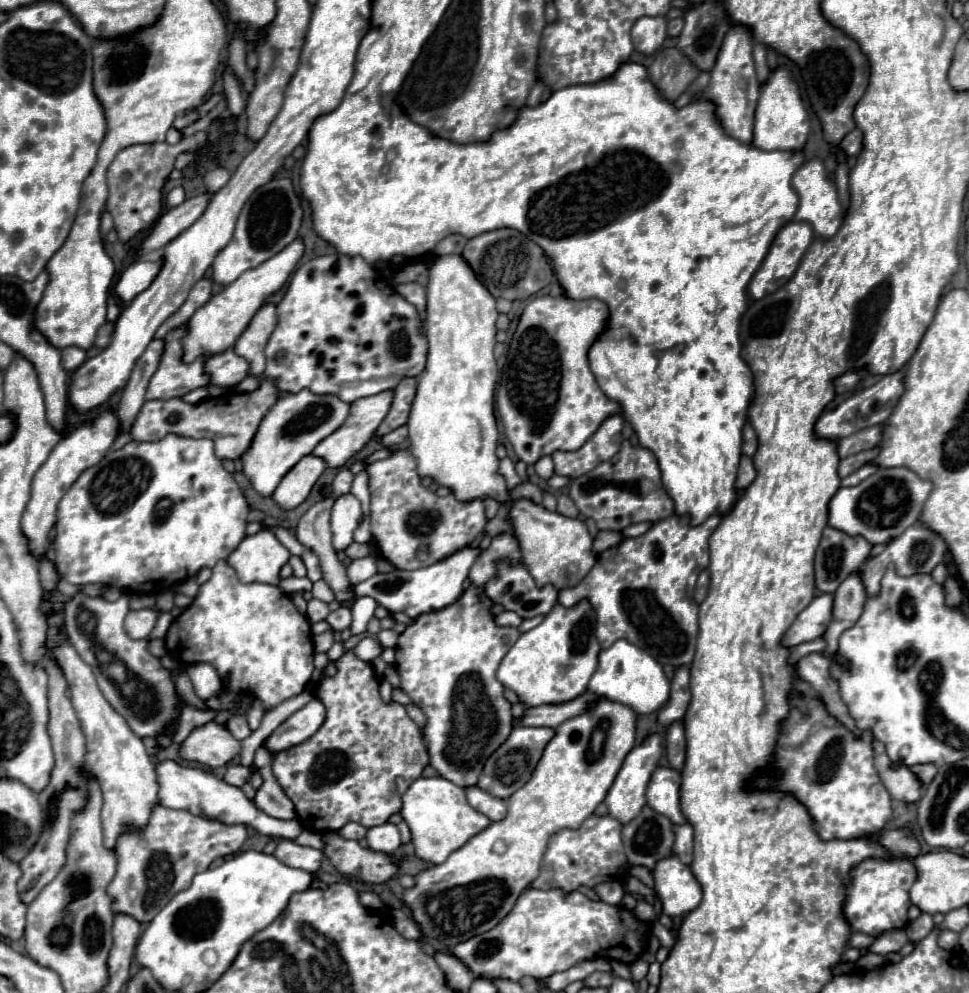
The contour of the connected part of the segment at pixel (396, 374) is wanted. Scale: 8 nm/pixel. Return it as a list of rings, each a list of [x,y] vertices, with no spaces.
[[[325,255],[325,257],[315,257],[307,263],[303,263],[291,277],[289,281],[289,287],[287,287],[287,293],[285,297],[279,301],[277,305],[277,315],[279,315],[279,323],[275,327],[275,331],[271,333],[269,337],[269,343],[265,347],[265,357],[267,357],[267,367],[263,371],[263,377],[269,377],[269,379],[277,379],[277,385],[281,391],[289,391],[289,393],[297,393],[301,389],[309,389],[311,393],[335,393],[339,395],[343,401],[347,403],[353,403],[361,397],[369,397],[369,395],[375,395],[375,393],[381,393],[385,389],[395,389],[399,379],[405,377],[405,375],[411,375],[411,377],[417,377],[423,369],[425,369],[425,355],[427,355],[427,339],[425,335],[421,333],[421,321],[419,321],[419,315],[415,311],[415,307],[411,303],[407,303],[391,285],[387,289],[383,277],[369,265],[365,263],[361,257],[345,257],[345,255]]]

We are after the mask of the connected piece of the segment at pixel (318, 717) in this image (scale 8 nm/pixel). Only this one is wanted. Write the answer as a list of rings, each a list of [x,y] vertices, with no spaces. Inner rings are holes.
[[[311,699],[303,709],[293,713],[289,719],[285,719],[265,741],[265,749],[269,753],[277,755],[281,751],[287,751],[289,747],[295,747],[297,743],[303,743],[309,739],[325,721],[325,707],[319,699]]]

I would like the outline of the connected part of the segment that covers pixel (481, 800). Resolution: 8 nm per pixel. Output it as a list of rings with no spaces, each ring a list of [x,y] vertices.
[[[465,787],[467,791],[467,801],[471,803],[473,809],[479,813],[487,815],[491,821],[501,821],[507,815],[507,803],[503,799],[497,799],[489,795],[487,791],[481,791],[479,787]]]

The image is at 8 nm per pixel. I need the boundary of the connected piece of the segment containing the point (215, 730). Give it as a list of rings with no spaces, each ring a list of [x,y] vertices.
[[[217,721],[195,727],[179,747],[181,759],[201,763],[209,769],[227,765],[235,755],[239,755],[239,751],[241,741],[235,739],[231,731]]]

